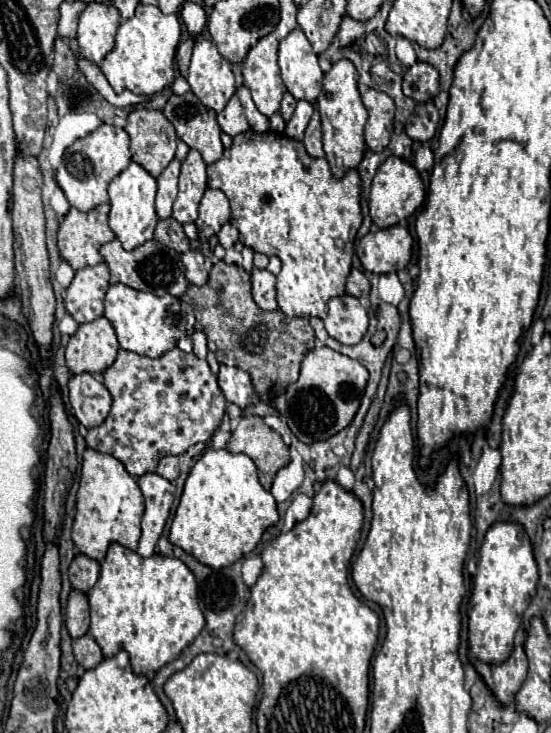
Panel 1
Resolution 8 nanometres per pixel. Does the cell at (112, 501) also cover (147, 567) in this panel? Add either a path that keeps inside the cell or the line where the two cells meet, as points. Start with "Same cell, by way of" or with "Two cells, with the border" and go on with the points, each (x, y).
Two cells, with the border (101, 563), (105, 560), (108, 546), (112, 542), (118, 542), (118, 544), (122, 544), (122, 546), (135, 551)

